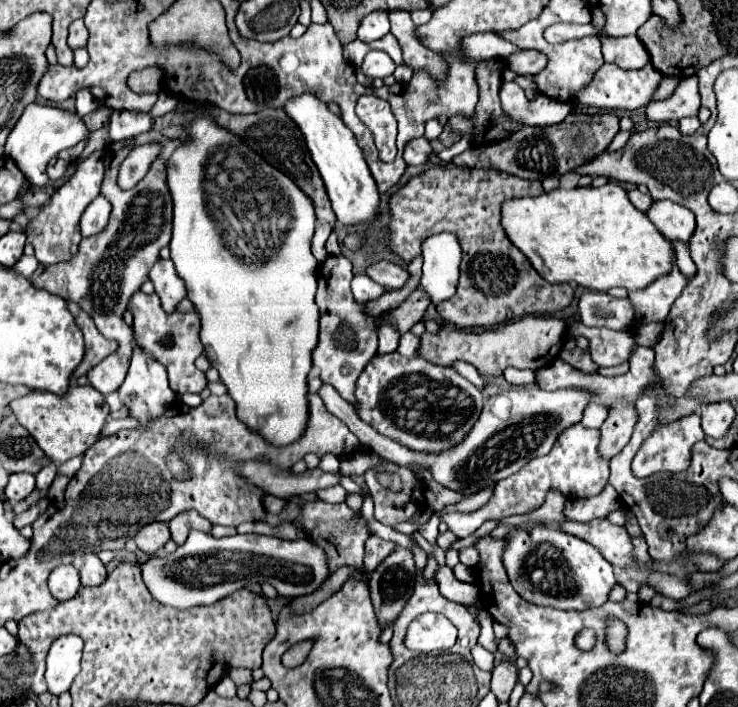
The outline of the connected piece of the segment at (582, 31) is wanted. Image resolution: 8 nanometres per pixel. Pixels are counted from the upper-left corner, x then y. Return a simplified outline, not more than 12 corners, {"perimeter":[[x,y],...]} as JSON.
{"perimeter":[[558,23],[544,31],[551,44],[596,35],[592,25]]}

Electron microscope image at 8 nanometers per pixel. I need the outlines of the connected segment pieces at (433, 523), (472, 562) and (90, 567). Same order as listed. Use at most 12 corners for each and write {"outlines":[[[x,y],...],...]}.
{"outlines":[[[434,513],[420,533],[436,545],[440,517]],[[474,545],[459,550],[460,562],[475,567],[479,555]],[[96,553],[84,555],[80,581],[86,587],[106,579],[106,567]]]}

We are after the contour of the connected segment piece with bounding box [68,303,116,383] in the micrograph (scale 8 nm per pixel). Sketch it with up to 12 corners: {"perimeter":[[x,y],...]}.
{"perimeter":[[68,303],[84,333],[86,357],[72,375],[72,383],[98,365],[116,343],[106,339],[76,303]]}

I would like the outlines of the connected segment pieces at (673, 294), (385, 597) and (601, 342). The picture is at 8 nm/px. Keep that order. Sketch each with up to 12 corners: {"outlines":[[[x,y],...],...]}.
{"outlines":[[[678,265],[648,289],[628,293],[631,331],[664,321],[692,277]],[[412,551],[366,573],[378,623],[394,623],[416,585]],[[572,327],[576,335],[590,337],[594,343],[594,363],[612,367],[628,361],[636,345],[628,331]]]}

